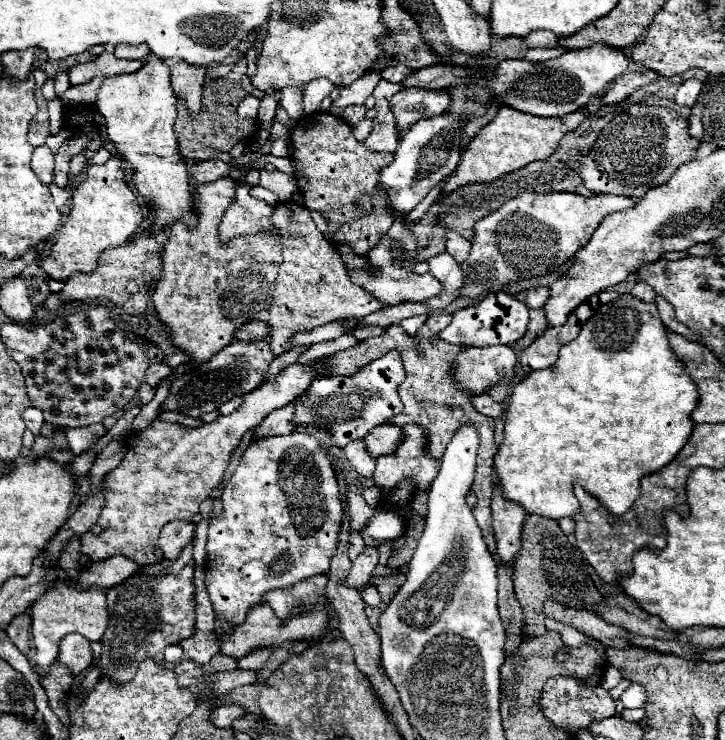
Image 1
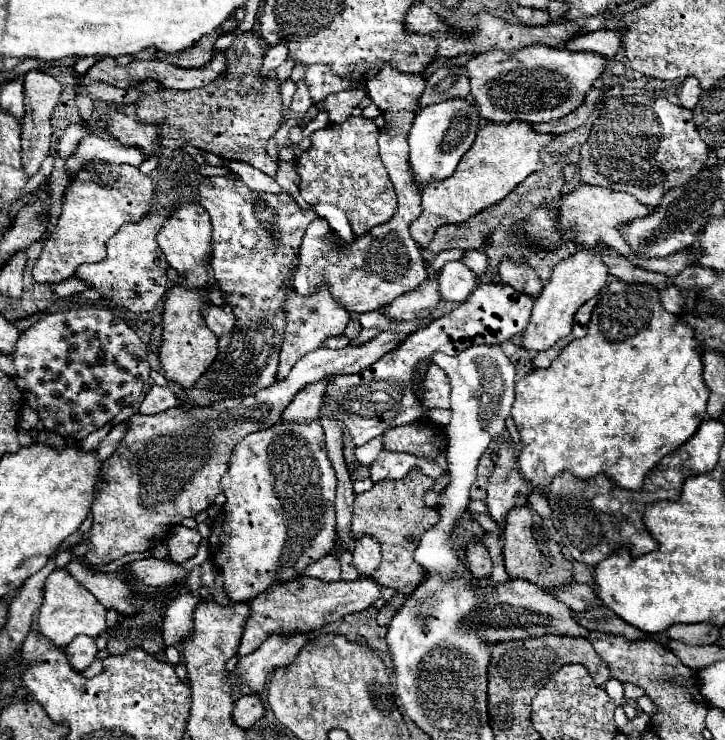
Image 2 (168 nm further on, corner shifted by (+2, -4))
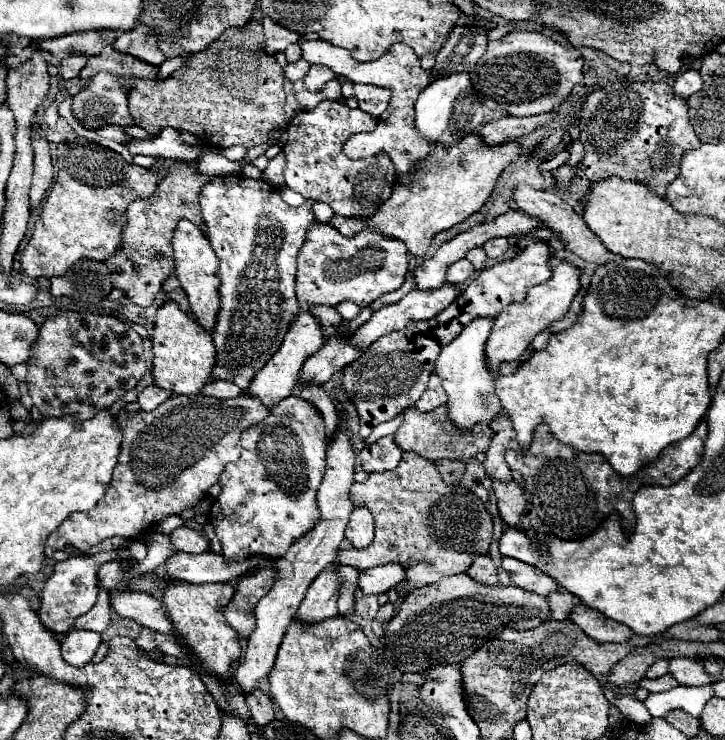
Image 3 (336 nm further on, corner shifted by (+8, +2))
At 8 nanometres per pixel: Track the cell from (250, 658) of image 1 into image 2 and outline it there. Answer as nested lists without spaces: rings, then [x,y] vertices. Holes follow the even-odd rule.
[[[304,576],[290,584],[272,584],[266,592],[262,592],[262,596],[256,596],[250,602],[250,618],[244,628],[238,656],[254,652],[272,634],[308,634],[320,630],[326,624],[338,622],[346,614],[360,612],[380,598],[378,588],[380,584],[372,578],[354,582],[324,582],[318,578]]]

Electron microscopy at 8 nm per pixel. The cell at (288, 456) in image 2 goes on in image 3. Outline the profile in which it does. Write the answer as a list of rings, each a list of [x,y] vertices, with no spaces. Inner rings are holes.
[[[288,396],[280,400],[268,418],[250,426],[242,432],[242,456],[236,464],[228,464],[220,476],[222,492],[212,502],[208,512],[208,522],[214,524],[216,536],[222,544],[222,554],[226,558],[248,558],[254,554],[278,558],[288,550],[288,546],[304,536],[318,522],[316,490],[324,476],[326,466],[326,428],[320,412],[300,396]]]

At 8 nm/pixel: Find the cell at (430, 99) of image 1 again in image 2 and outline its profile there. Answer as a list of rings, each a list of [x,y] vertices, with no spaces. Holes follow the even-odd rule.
[[[442,66],[426,78],[426,88],[418,98],[418,106],[426,108],[430,104],[440,104],[442,100],[446,102],[452,98],[466,98],[468,92],[470,84],[466,80],[466,70],[462,66]]]

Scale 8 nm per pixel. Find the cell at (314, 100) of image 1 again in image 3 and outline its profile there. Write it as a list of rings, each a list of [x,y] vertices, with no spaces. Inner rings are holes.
[[[354,84],[354,92],[356,92],[358,108],[368,112],[368,114],[374,114],[376,118],[386,110],[386,106],[390,102],[390,90],[388,88],[368,86],[368,84]]]

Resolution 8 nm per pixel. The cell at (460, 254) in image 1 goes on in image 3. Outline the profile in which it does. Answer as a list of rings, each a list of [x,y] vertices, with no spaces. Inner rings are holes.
[[[472,248],[472,250],[466,254],[466,258],[474,264],[474,268],[476,268],[476,270],[482,270],[482,268],[484,268],[486,254],[484,254],[484,250],[482,250],[482,248]]]

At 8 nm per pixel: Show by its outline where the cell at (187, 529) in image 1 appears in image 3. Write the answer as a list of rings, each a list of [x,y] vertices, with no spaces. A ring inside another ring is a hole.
[[[180,526],[176,528],[172,534],[172,544],[176,546],[176,550],[180,552],[192,552],[192,554],[198,554],[198,552],[206,552],[210,548],[210,540],[198,532],[198,530],[192,530],[188,526]]]

